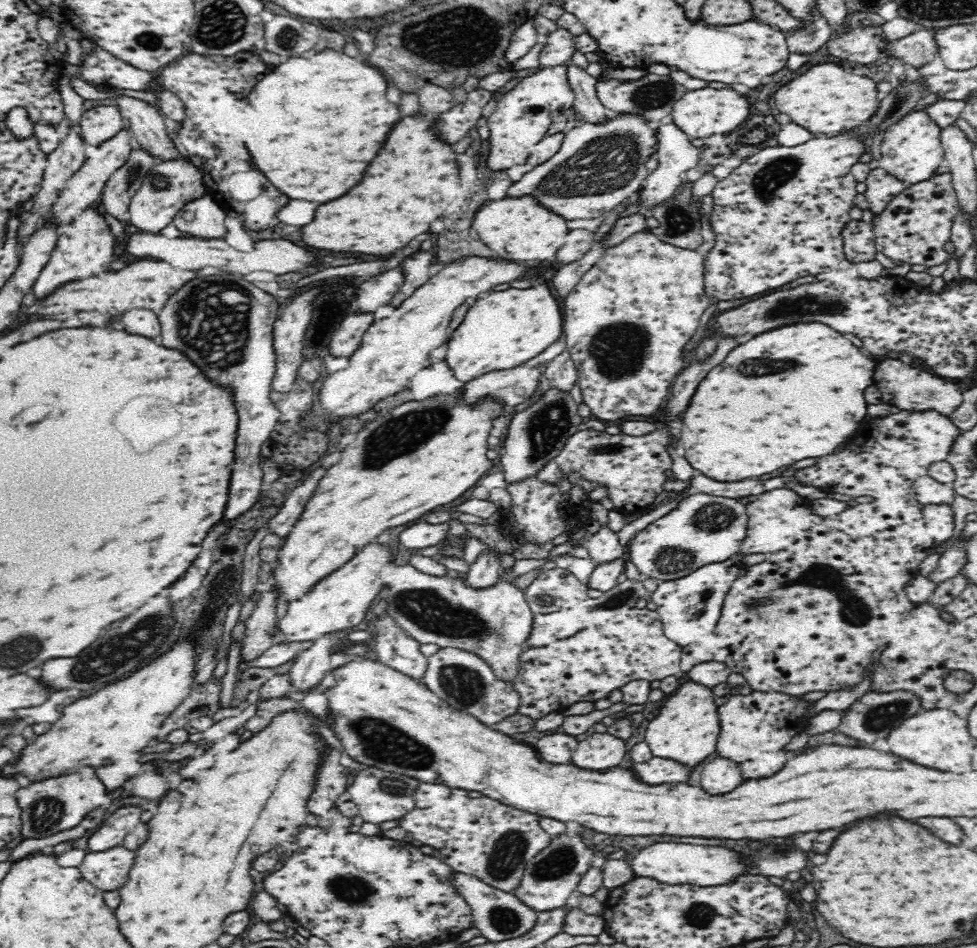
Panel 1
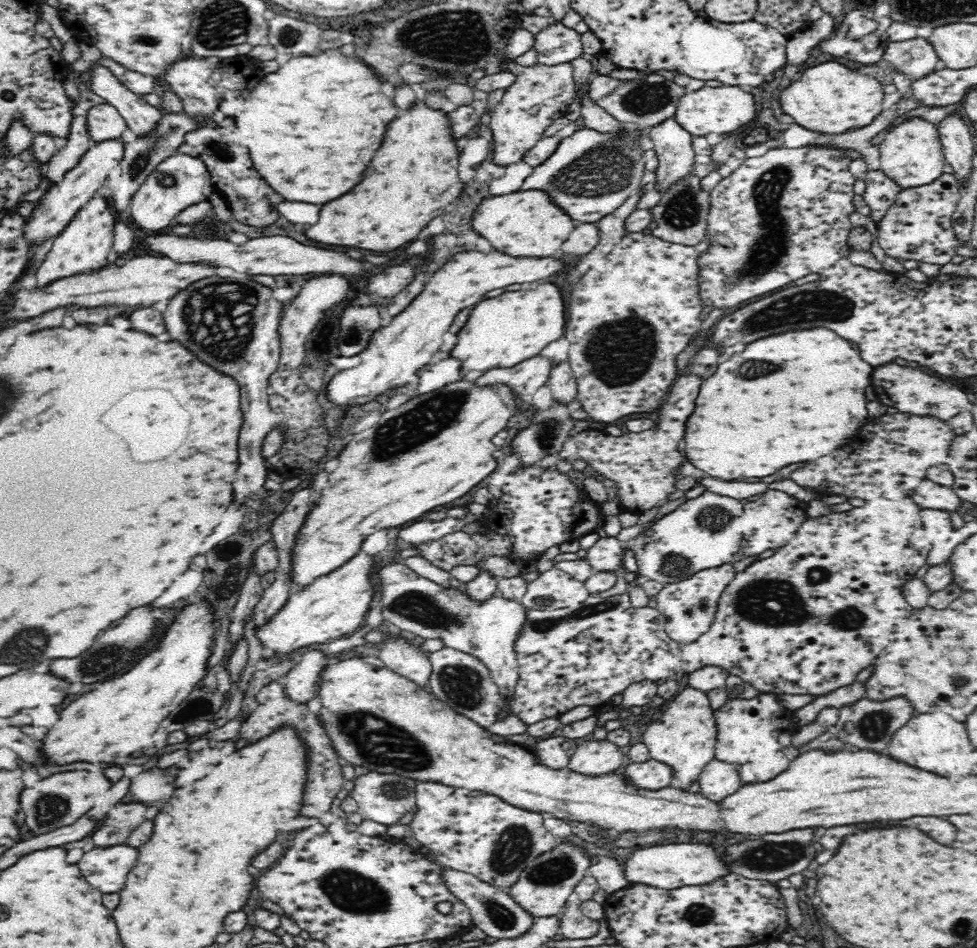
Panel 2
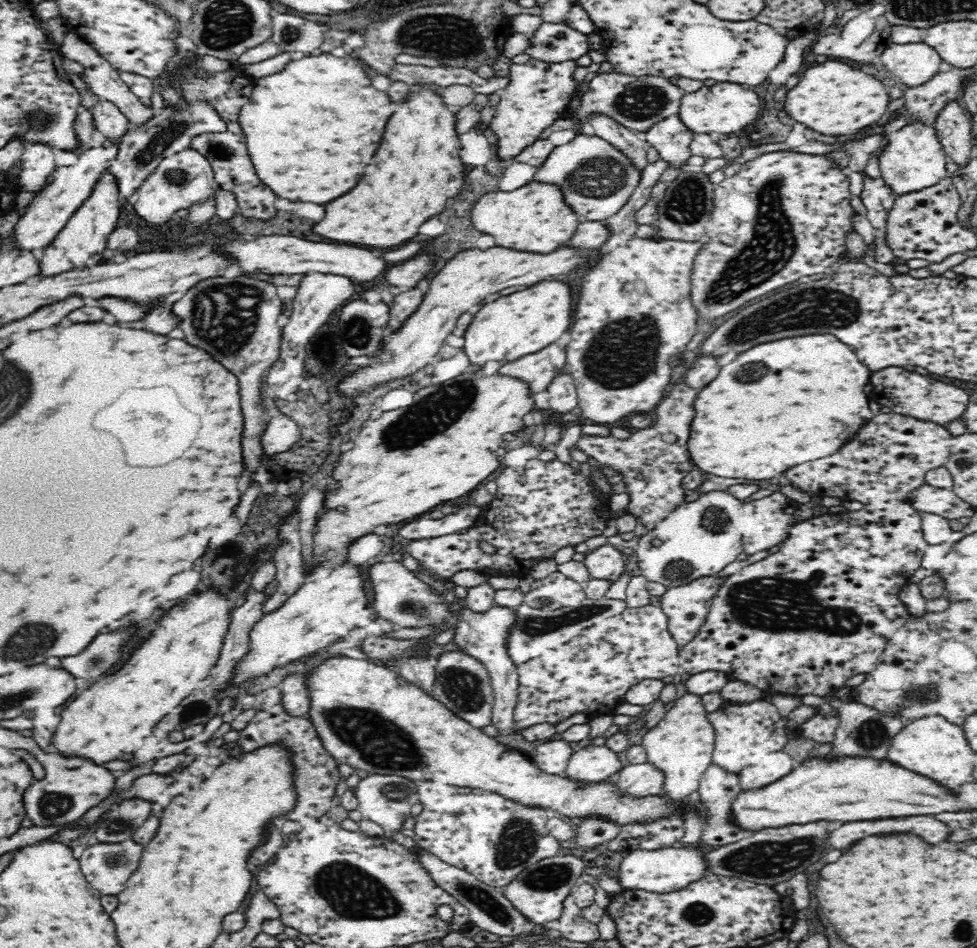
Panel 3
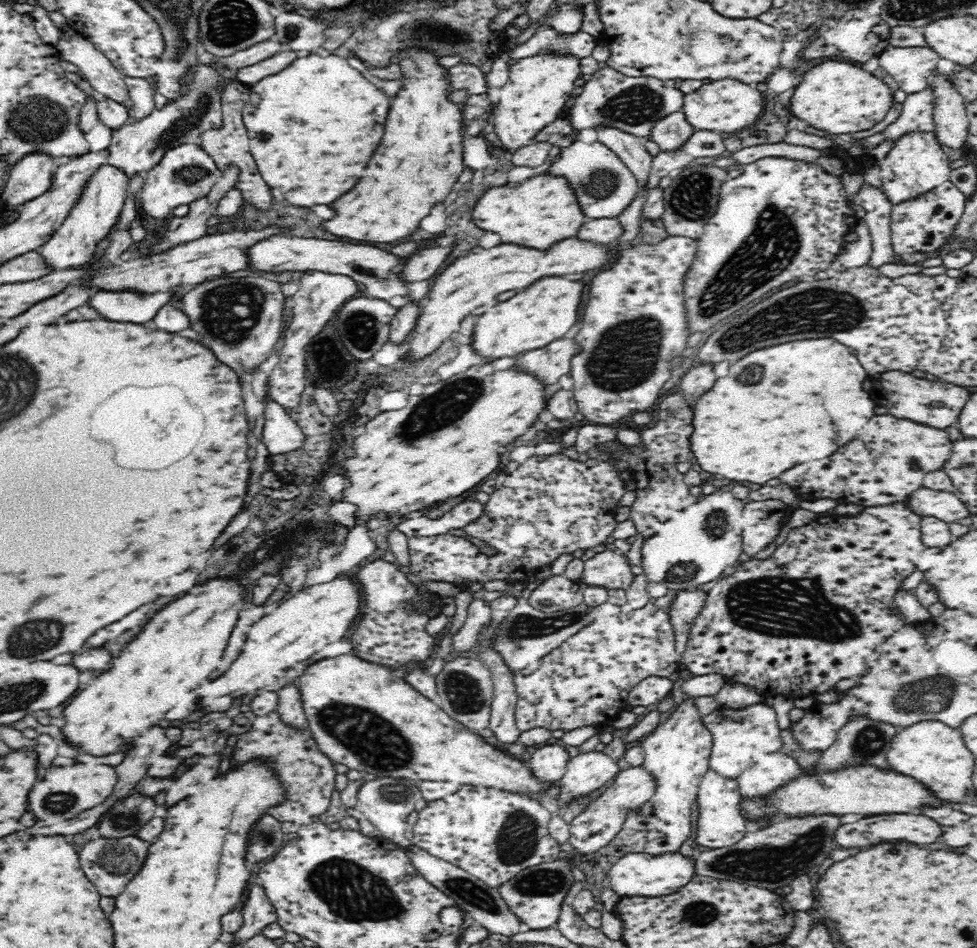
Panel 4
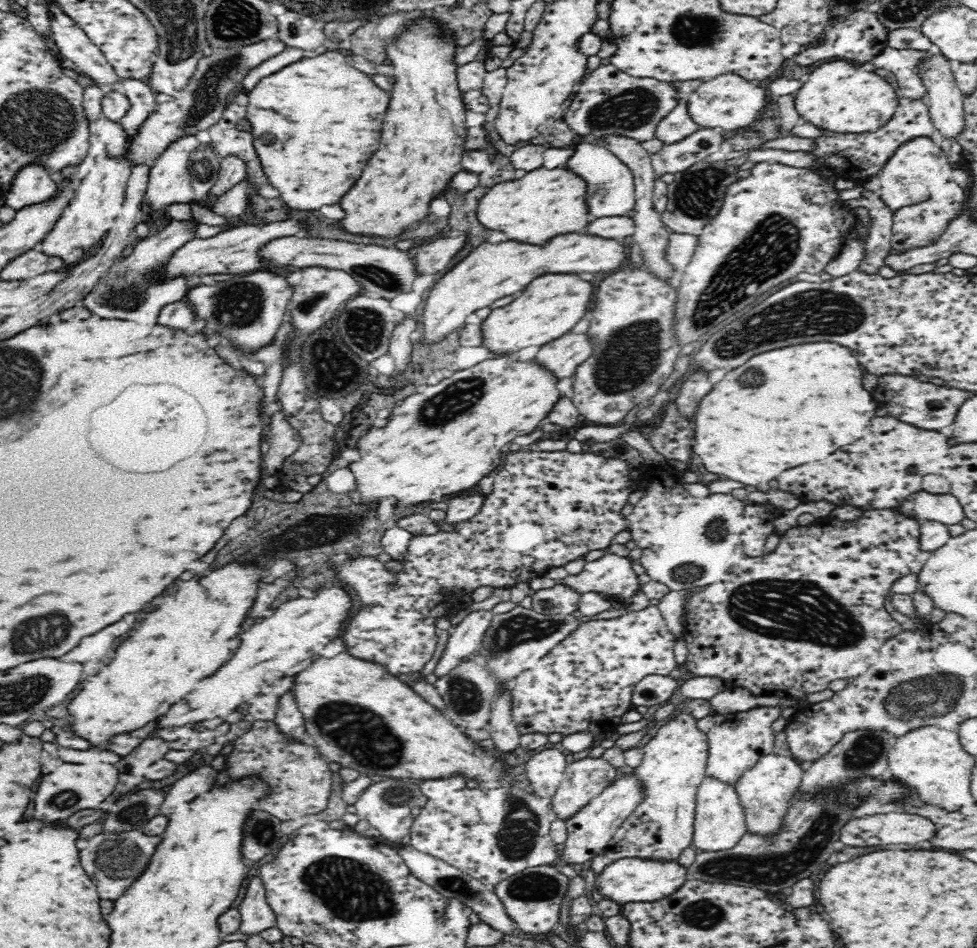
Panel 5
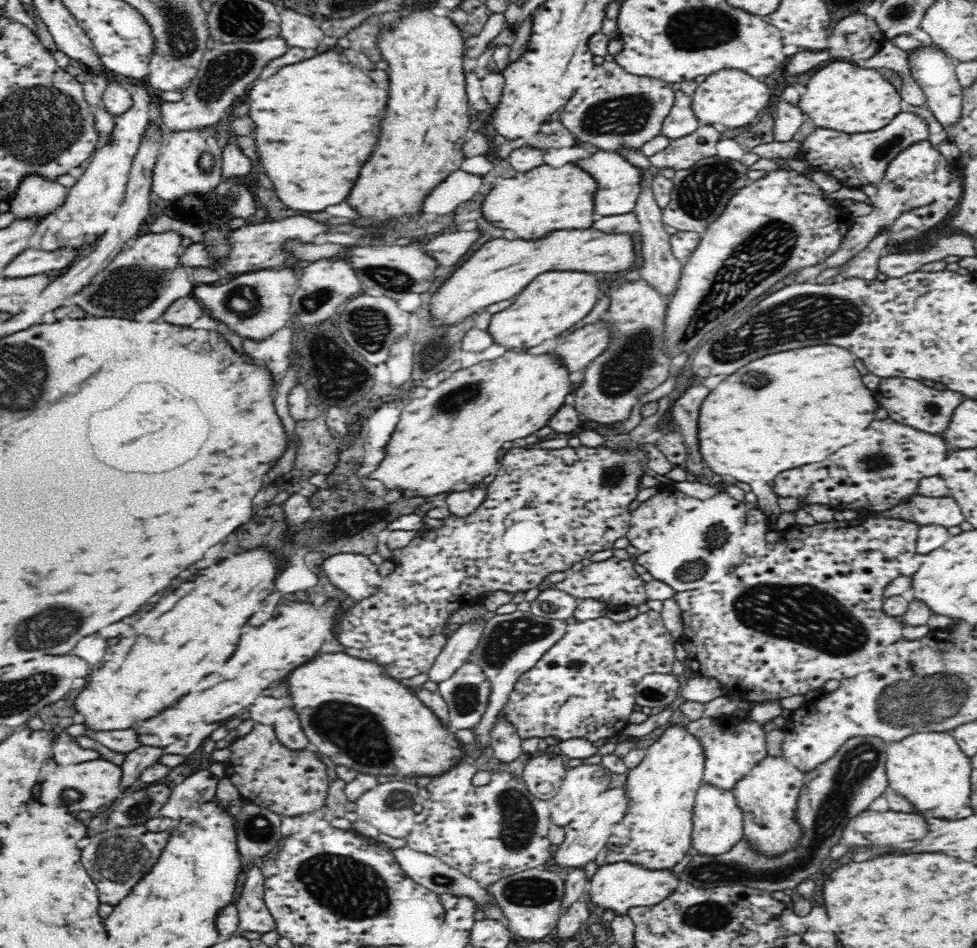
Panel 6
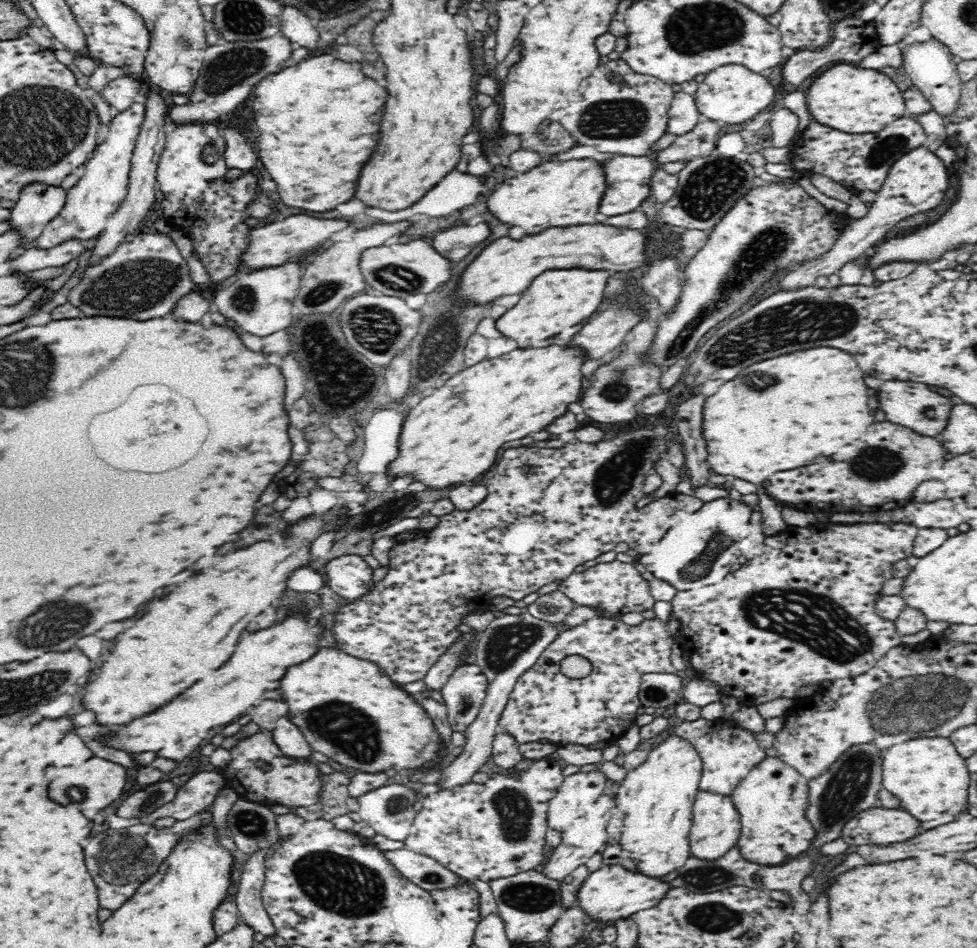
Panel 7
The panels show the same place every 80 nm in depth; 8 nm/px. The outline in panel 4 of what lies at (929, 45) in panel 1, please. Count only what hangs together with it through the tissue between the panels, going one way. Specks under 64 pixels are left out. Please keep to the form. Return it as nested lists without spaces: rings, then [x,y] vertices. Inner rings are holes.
[[[890,45],[879,56],[879,64],[894,77],[900,90],[911,94],[929,86],[929,78],[936,73],[939,58],[929,46],[898,48]]]

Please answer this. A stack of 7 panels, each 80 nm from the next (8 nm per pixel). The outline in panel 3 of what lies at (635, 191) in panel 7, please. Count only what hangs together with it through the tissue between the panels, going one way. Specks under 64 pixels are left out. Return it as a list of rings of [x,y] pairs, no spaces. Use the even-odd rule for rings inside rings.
[[[581,132],[571,141],[557,146],[540,170],[533,174],[530,183],[550,183],[560,187],[564,201],[576,215],[596,222],[610,218],[628,202],[641,181],[641,172],[620,148],[600,136]]]

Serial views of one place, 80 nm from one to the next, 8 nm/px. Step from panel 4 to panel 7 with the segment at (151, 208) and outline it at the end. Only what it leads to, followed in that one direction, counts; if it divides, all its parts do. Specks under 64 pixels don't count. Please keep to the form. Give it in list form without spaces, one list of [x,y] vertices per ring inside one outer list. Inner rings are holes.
[[[204,123],[204,124],[194,124],[194,126],[179,126],[171,128],[165,138],[165,147],[162,152],[160,160],[158,160],[157,168],[156,168],[156,188],[160,190],[160,195],[167,195],[168,193],[174,193],[177,191],[184,190],[190,186],[200,186],[204,184],[208,184],[209,182],[224,179],[224,175],[226,174],[227,168],[226,163],[224,162],[224,154],[225,154],[225,142],[224,137],[221,132],[221,128],[217,125],[217,123]]]

